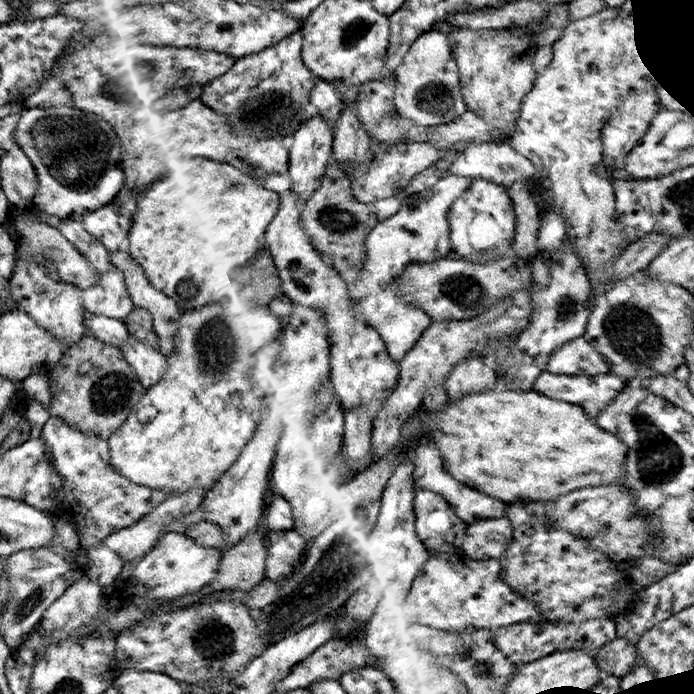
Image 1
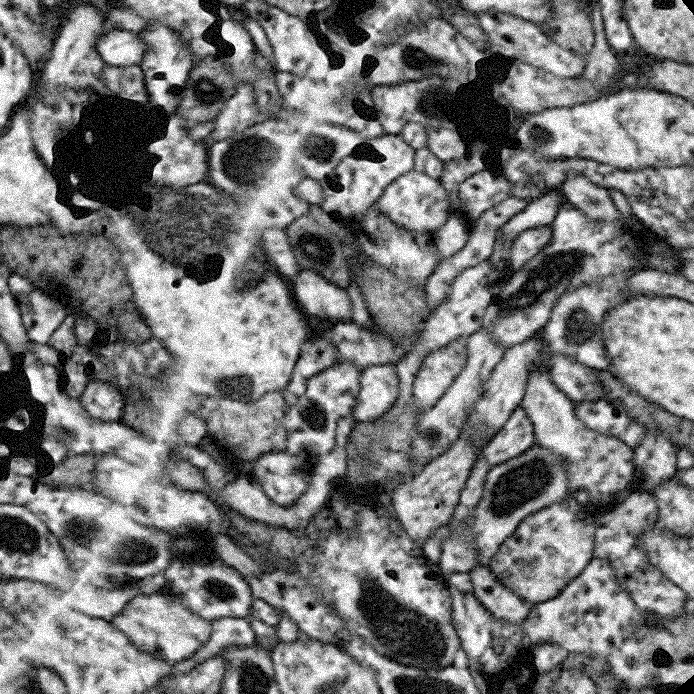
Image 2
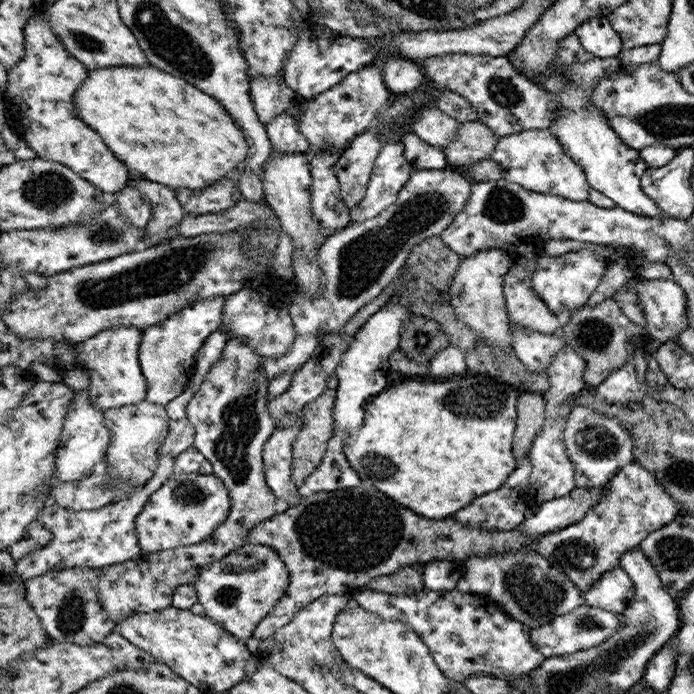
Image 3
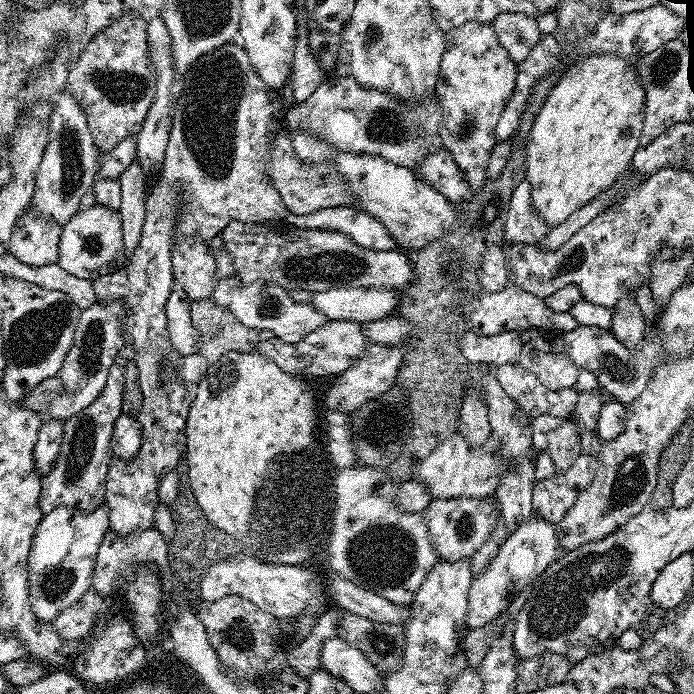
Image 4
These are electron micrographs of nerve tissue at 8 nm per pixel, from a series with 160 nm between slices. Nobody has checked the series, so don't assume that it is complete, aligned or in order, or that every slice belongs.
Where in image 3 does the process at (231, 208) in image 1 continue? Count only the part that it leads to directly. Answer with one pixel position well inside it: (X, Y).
(435, 447)

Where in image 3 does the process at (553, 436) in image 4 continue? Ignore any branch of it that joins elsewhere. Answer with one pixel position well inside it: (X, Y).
(475, 143)

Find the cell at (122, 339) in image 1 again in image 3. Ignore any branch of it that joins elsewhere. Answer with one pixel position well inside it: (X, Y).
(535, 350)

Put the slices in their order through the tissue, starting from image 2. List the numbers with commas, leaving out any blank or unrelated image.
2, 4, 3, 1

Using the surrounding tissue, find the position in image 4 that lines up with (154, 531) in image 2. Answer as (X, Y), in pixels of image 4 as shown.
(91, 318)

